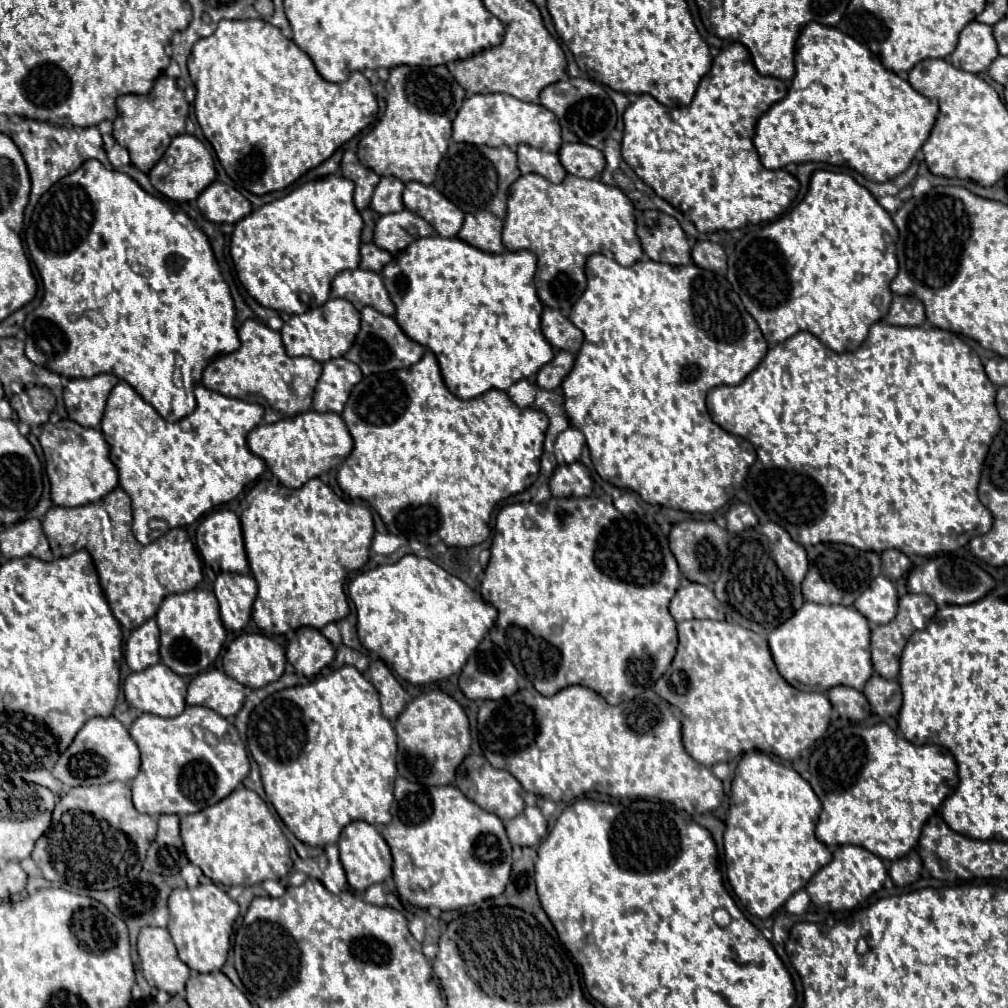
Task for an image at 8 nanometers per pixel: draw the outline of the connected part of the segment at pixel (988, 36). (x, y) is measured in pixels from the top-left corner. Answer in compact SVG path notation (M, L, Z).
M972 20L962 32L956 50L948 56L952 66L966 72L982 72L998 56L996 40L992 36L992 26Z

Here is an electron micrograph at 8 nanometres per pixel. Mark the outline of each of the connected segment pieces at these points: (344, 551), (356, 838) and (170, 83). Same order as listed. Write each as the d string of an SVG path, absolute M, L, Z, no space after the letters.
M312 478L310 482L306 482L302 488L294 490L294 488L286 488L282 486L280 482L272 484L268 480L260 480L254 484L254 488L244 496L244 500L240 502L240 524L242 524L242 534L244 534L244 546L246 546L246 554L248 554L248 564L250 564L250 570L252 570L252 576L256 578L258 582L258 596L254 600L254 606L252 606L252 618L254 622L258 624L258 628L264 632L264 634L286 634L288 630L296 630L300 626L316 626L316 628L322 628L326 626L328 622L338 622L342 620L350 608L348 608L348 600L346 600L346 594L344 594L344 582L348 578L350 572L354 570L360 570L366 560L368 560L368 554L370 554L370 542L372 542L372 536L374 536L374 522L372 522L372 514L368 510L368 506L364 504L354 504L354 502L348 502L348 500L342 500L340 496L334 494L334 490L330 486L326 486L320 478Z
M356 820L350 822L338 840L338 850L340 850L340 862L346 870L346 878L352 890L356 892L364 892L368 886L382 882L386 876L392 874L392 856L390 856L390 848L386 844L386 840L380 836L380 832L376 830L376 826Z
M162 74L148 94L126 94L116 98L118 116L114 120L114 138L130 152L132 164L142 172L148 172L164 156L170 140L184 132L188 108L190 106L182 88L176 84L176 78Z

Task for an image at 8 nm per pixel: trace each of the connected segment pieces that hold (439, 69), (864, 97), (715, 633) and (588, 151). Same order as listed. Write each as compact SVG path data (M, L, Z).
M396 66L390 70L390 78L386 80L386 90L388 90L388 98L386 98L384 116L372 128L372 132L362 136L358 144L358 158L364 166L374 170L378 176L394 176L400 178L402 182L416 180L422 184L432 184L438 162L448 150L452 120L460 110L466 92L452 78L446 66Z
M810 22L802 30L794 64L796 74L786 98L772 104L756 122L752 142L766 168L778 170L788 162L828 162L834 166L852 168L870 182L886 182L910 166L914 154L926 142L936 120L936 100L918 94L904 78L888 72L864 44L832 26L818 22Z
M684 620L684 622L678 622L678 650L676 650L676 656L672 660L672 664L668 666L668 670L654 682L652 690L656 694L660 694L666 702L670 702L672 706L680 708L682 712L682 742L684 742L684 748L686 752L696 760L700 762L702 766L714 766L718 762L728 762L748 750L760 750L764 754L772 754L772 756L778 756L782 760L794 760L800 756L802 750L810 748L828 728L830 724L830 702L828 702L828 696L824 692L802 692L802 690L796 690L794 686L790 686L776 670L774 666L774 660L770 656L770 650L768 650L768 642L766 642L766 636L762 634L756 634L752 630L744 630L742 626L732 626L728 622L718 622L718 620Z
M582 142L562 144L558 156L566 172L578 178L596 178L606 166L604 154Z

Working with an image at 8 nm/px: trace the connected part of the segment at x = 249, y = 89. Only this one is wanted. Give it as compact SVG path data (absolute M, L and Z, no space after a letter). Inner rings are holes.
M222 20L216 28L216 32L208 38L200 38L194 48L192 48L192 54L190 54L190 60L188 60L188 72L190 72L190 78L196 86L196 100L194 100L194 110L196 110L196 120L206 136L206 140L212 144L212 148L216 150L216 156L222 164L222 168L226 170L226 174L234 180L236 186L252 192L252 194L268 194L268 192L274 192L274 190L284 190L288 188L292 182L296 182L304 172L308 172L310 168L318 166L320 162L328 160L332 156L332 152L342 146L344 142L348 142L352 136L356 136L360 130L364 130L368 124L374 122L376 118L376 112L378 112L378 102L376 102L376 96L372 94L372 88L370 88L370 82L364 78L362 72L352 72L350 78L346 82L340 82L340 84L332 84L328 80L324 80L312 60L288 38L282 36L282 32L272 26L270 22L264 22L264 20Z

